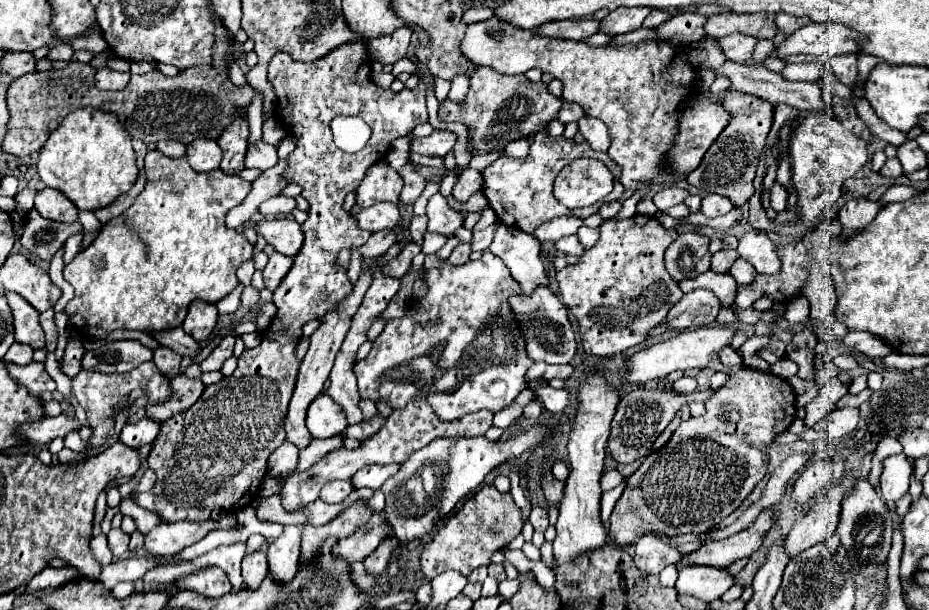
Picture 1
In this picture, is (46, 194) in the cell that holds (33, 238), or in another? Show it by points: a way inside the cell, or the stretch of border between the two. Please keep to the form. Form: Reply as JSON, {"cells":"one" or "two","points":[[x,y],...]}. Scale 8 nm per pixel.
{"cells":"two","points":[[33,208],[44,219],[49,219],[50,221],[75,223],[79,220]]}

